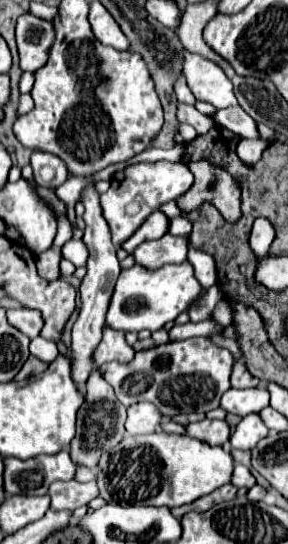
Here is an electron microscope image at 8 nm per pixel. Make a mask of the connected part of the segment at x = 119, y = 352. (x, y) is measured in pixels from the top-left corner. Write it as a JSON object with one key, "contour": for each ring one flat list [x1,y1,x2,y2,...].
{"contour":[[103,327,103,339,95,349,95,365,101,367,107,361,131,361,135,355,133,347,125,341,123,331,111,331,111,327]]}

